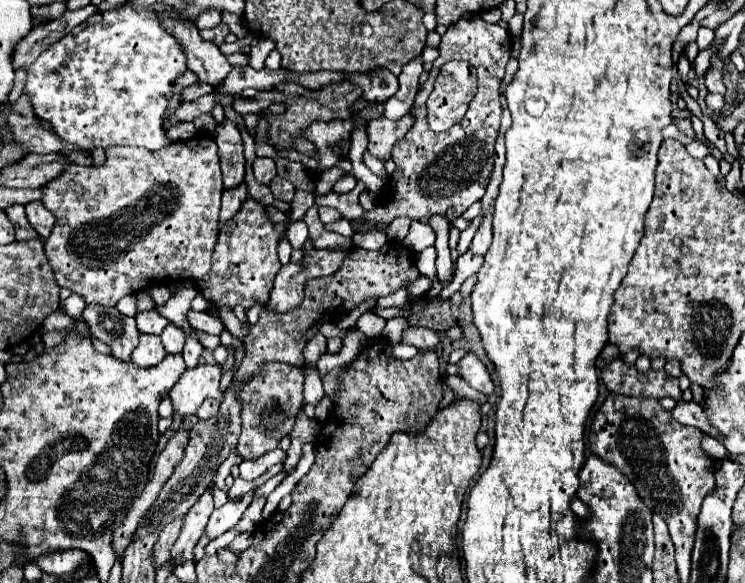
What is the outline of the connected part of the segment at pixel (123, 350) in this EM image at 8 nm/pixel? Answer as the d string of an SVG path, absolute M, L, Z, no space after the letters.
M85 307L81 319L97 339L111 347L113 357L129 361L139 339L135 317L121 315L117 307Z

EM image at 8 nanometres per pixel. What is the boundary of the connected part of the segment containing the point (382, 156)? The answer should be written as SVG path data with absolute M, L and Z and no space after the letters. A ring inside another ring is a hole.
M407 113L401 121L393 123L385 117L373 119L367 123L367 137L369 137L369 153L379 159L379 161L387 161L391 155L393 145L411 129L413 119Z

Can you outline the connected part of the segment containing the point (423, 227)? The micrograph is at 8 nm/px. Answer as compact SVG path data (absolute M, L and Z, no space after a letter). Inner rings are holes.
M412 220L409 234L404 239L404 242L409 249L419 253L425 247L433 245L433 239L435 239L435 235L433 235L433 229L429 224L422 224L418 220Z

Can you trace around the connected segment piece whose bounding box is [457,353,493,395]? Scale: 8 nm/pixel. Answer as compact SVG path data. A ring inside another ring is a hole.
M467 353L459 363L459 375L477 391L481 391L483 395L491 395L493 393L493 381L487 373L487 367L473 355Z

